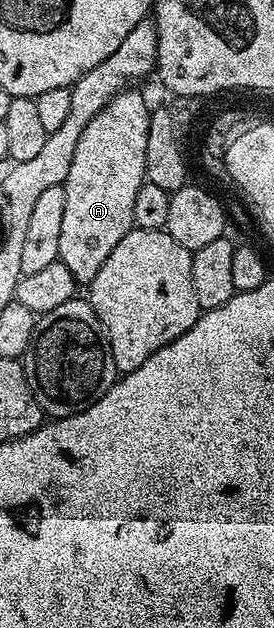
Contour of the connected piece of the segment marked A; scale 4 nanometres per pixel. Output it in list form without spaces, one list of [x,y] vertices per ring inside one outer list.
[[[139,89],[120,91],[89,125],[73,151],[73,165],[63,183],[65,214],[61,220],[59,262],[73,273],[76,284],[90,285],[117,241],[135,227],[133,201],[146,175],[146,137],[152,112]]]

